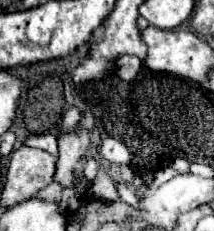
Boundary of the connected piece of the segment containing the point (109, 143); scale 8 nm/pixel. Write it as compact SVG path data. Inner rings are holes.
M105 138L99 146L99 154L115 164L129 164L133 160L133 152L121 140L115 138Z

